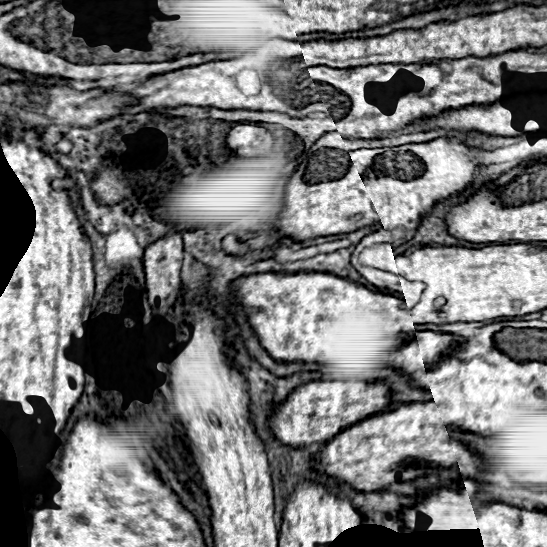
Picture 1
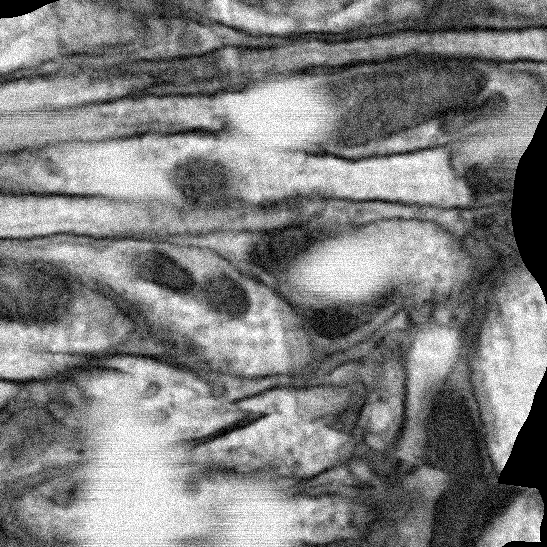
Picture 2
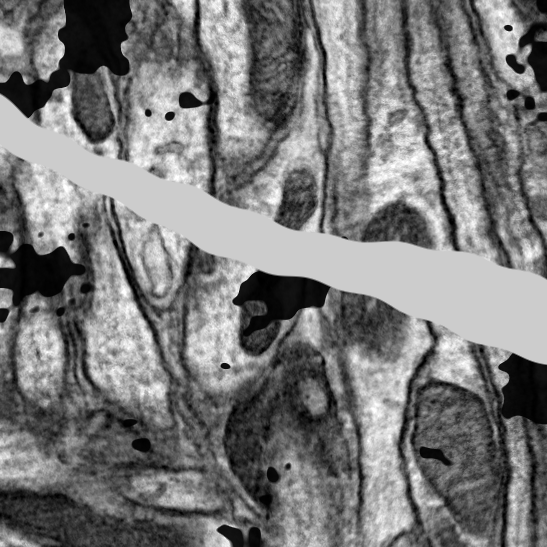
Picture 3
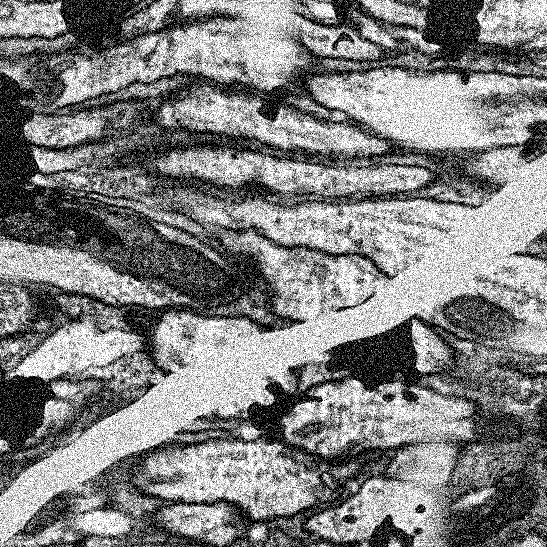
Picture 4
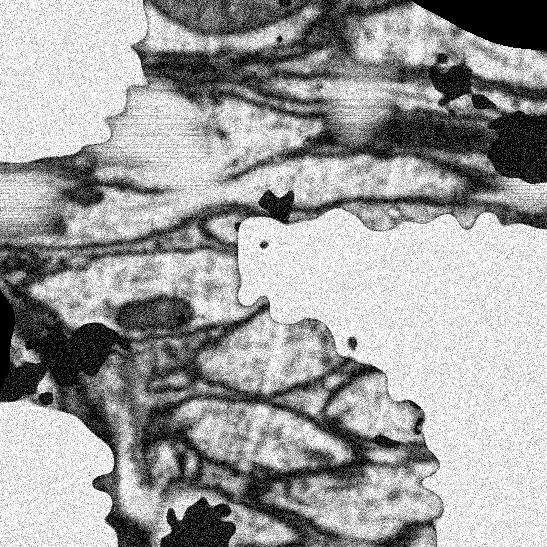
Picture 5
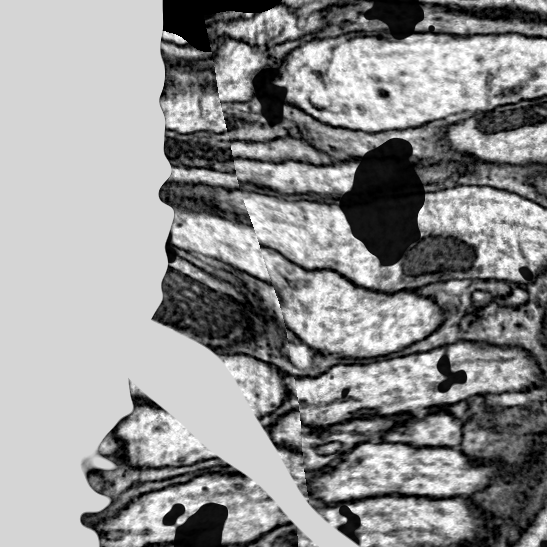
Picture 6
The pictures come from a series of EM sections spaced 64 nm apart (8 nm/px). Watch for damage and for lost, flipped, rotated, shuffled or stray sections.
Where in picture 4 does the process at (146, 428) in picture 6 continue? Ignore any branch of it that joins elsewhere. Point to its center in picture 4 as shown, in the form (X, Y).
(180, 343)

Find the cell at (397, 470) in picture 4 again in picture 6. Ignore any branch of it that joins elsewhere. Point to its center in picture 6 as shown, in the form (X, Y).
(439, 430)

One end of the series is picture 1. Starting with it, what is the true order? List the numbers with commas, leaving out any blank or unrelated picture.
1, 3, 2, 5, 4, 6

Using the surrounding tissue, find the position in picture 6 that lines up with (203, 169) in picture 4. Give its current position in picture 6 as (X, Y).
(167, 195)

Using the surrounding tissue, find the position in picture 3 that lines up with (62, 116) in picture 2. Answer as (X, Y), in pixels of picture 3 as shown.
(452, 114)

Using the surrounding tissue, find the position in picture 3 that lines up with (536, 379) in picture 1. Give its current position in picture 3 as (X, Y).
(57, 98)

